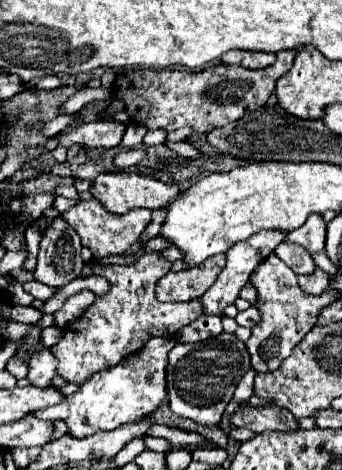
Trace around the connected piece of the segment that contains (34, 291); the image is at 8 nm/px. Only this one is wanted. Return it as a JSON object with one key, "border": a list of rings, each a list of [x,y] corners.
{"border":[[[26,281],[26,283],[22,283],[22,287],[24,287],[34,299],[42,299],[42,301],[48,301],[48,299],[58,291],[58,287],[44,285],[44,283],[40,283],[40,281]]]}

